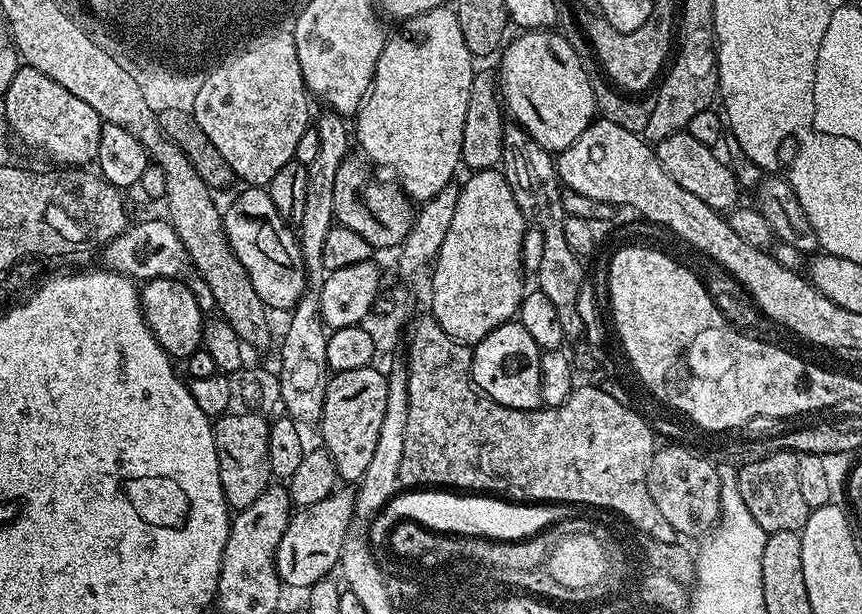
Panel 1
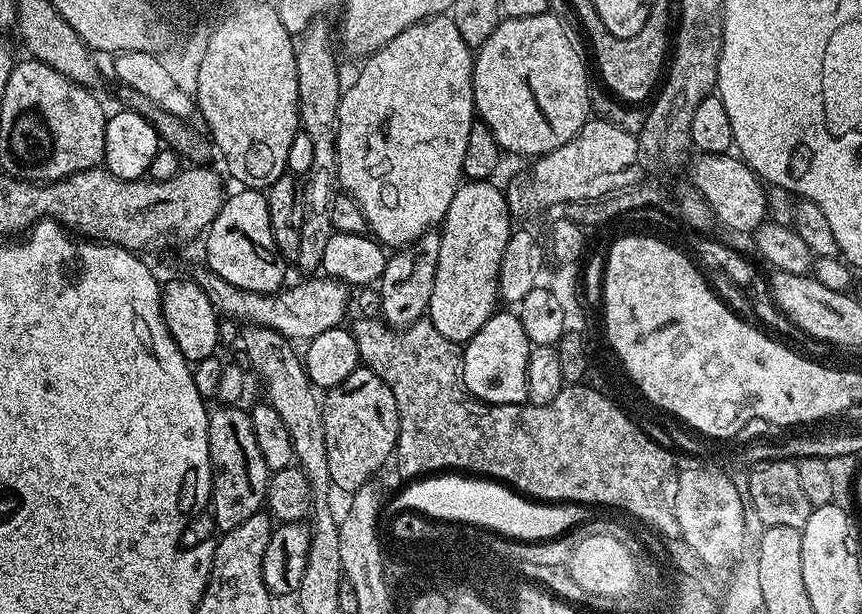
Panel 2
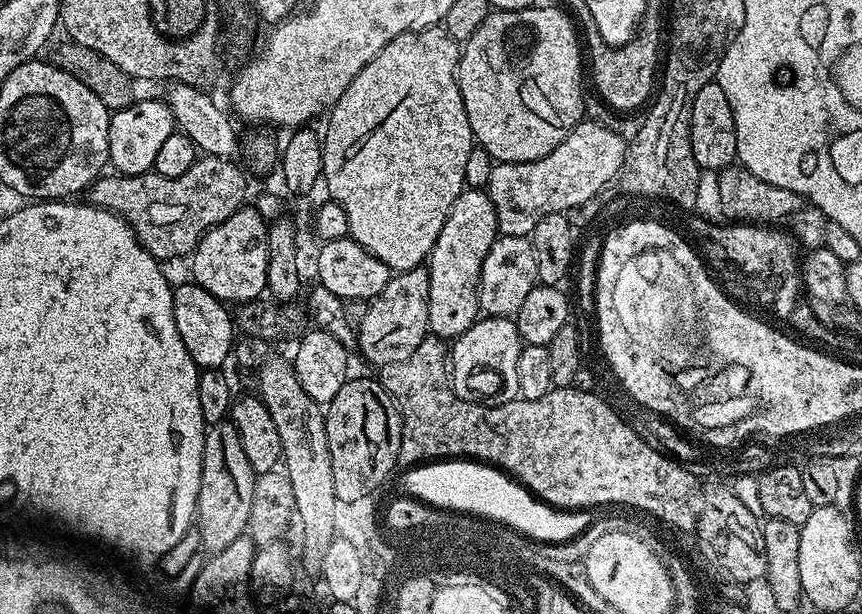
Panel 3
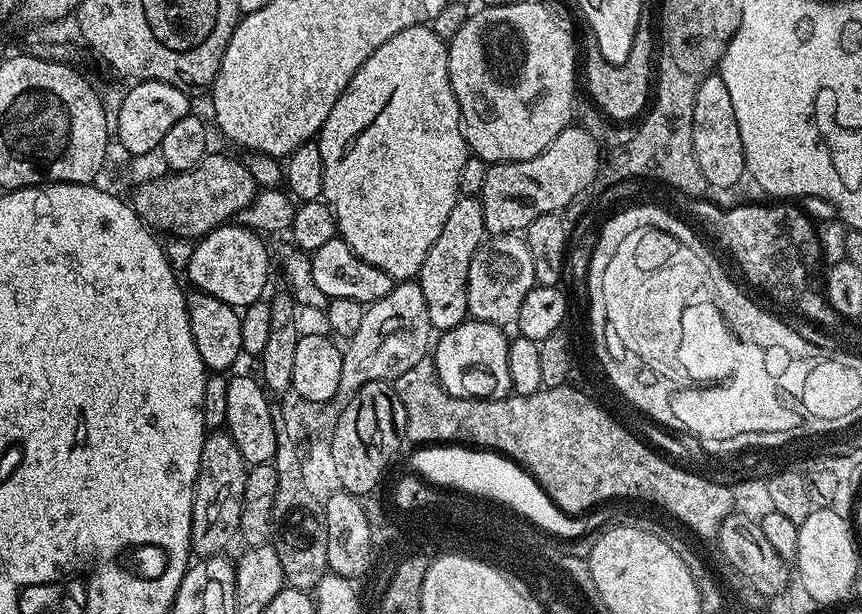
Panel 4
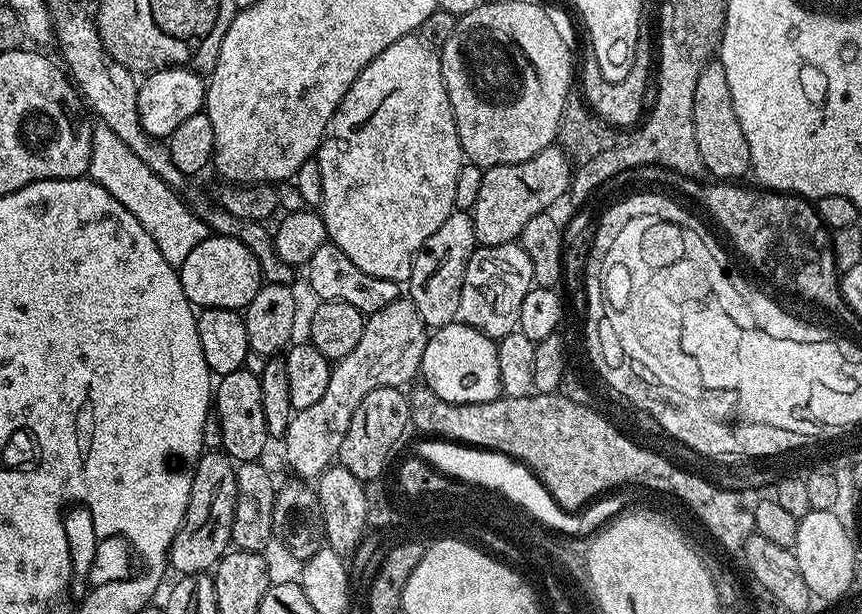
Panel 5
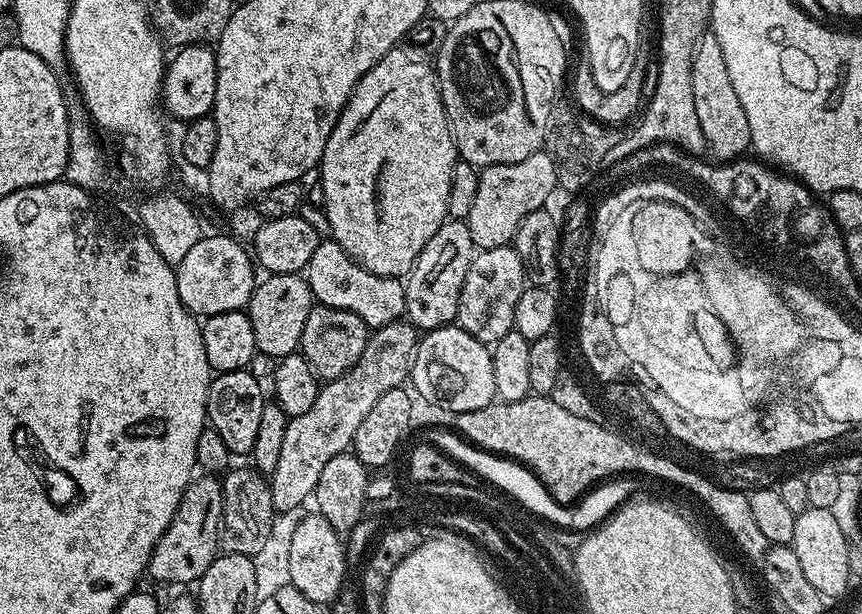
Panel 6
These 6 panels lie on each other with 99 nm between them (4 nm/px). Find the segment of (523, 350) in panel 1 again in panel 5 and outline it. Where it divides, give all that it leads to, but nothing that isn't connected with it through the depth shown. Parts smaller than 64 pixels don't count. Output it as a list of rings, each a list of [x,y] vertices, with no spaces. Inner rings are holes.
[[[453,322],[429,335],[422,354],[419,375],[438,398],[455,404],[490,402],[501,395],[498,378],[497,341],[470,326]]]

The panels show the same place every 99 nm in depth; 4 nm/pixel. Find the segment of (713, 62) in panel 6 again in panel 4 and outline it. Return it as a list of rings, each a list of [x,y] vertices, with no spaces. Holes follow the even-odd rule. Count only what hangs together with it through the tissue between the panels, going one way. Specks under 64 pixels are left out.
[[[718,74],[706,77],[702,86],[698,86],[698,94],[694,94],[692,137],[694,158],[698,158],[698,167],[709,189],[732,188],[740,179],[745,179],[742,134],[738,134],[738,118],[734,118],[734,101],[730,98],[730,90],[726,90],[726,82],[722,82]]]

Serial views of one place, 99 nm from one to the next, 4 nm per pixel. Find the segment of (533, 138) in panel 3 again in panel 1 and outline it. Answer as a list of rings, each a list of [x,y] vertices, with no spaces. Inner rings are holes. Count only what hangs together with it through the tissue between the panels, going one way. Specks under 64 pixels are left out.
[[[556,30],[521,31],[516,34],[520,36],[507,41],[498,56],[498,91],[507,115],[525,128],[538,146],[553,154],[569,148],[597,115],[592,76],[584,69],[575,46],[558,33]]]

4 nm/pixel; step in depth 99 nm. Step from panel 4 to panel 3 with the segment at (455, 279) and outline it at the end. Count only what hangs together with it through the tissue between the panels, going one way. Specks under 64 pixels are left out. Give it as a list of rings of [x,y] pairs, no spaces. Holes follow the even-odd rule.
[[[465,187],[458,194],[454,206],[450,206],[442,234],[438,234],[426,261],[430,274],[428,326],[431,335],[437,338],[455,338],[476,323],[481,315],[478,286],[482,262],[497,235],[494,202],[490,202],[487,191]]]

